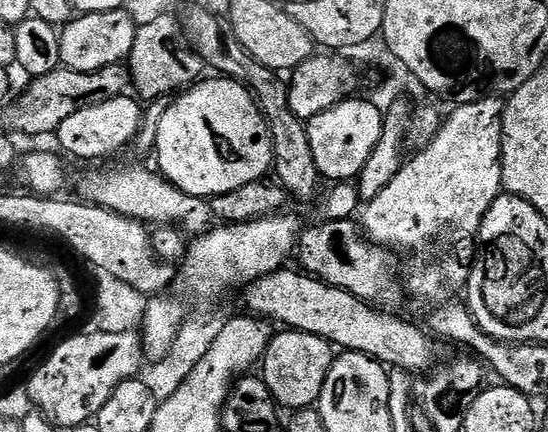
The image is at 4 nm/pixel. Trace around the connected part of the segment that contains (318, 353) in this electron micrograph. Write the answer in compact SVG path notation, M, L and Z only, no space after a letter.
M281 330L274 333L261 361L261 379L278 405L288 411L310 409L320 401L327 372L333 366L335 350L325 338L301 331Z

